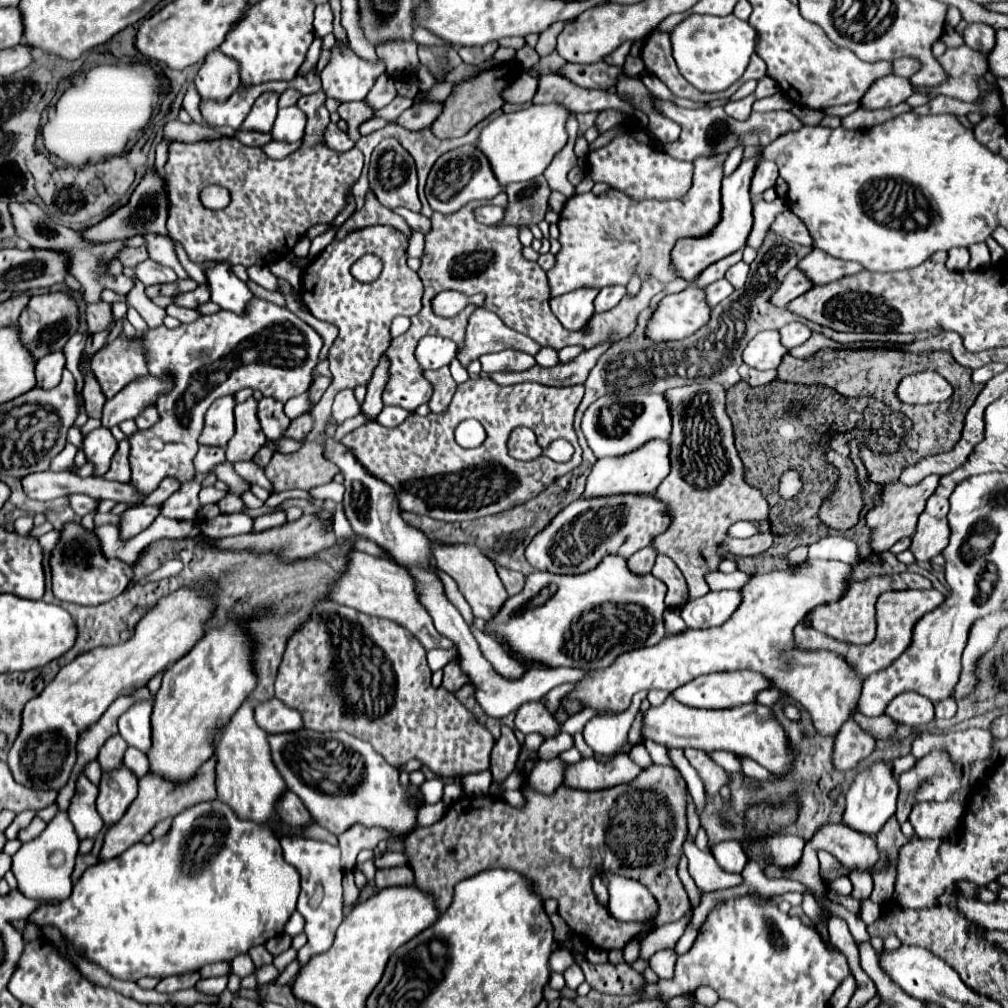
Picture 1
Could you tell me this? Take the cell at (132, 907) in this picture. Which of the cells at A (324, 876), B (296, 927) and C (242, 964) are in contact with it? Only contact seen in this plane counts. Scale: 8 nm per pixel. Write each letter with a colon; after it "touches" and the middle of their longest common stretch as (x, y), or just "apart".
A: touches (294, 868)
B: touches (288, 920)
C: touches (238, 954)

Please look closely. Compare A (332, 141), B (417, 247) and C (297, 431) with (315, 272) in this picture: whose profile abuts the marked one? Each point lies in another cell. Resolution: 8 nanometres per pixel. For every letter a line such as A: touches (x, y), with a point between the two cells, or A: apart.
A: apart
B: touches (407, 248)
C: touches (306, 436)

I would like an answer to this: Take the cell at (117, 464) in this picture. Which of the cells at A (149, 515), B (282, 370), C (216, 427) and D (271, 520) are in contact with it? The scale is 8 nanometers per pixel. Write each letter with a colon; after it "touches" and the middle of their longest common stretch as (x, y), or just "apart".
A: apart
B: touches (128, 460)
C: apart
D: apart

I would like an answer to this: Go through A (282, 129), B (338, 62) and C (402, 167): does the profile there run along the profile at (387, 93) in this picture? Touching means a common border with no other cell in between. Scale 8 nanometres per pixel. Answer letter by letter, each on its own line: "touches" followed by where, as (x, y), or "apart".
A: apart
B: touches (374, 84)
C: apart

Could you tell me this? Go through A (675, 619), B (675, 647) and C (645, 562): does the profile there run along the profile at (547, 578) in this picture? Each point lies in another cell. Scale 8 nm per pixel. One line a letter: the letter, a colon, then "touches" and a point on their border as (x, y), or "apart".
A: touches (664, 621)
B: touches (625, 652)
C: touches (634, 571)

